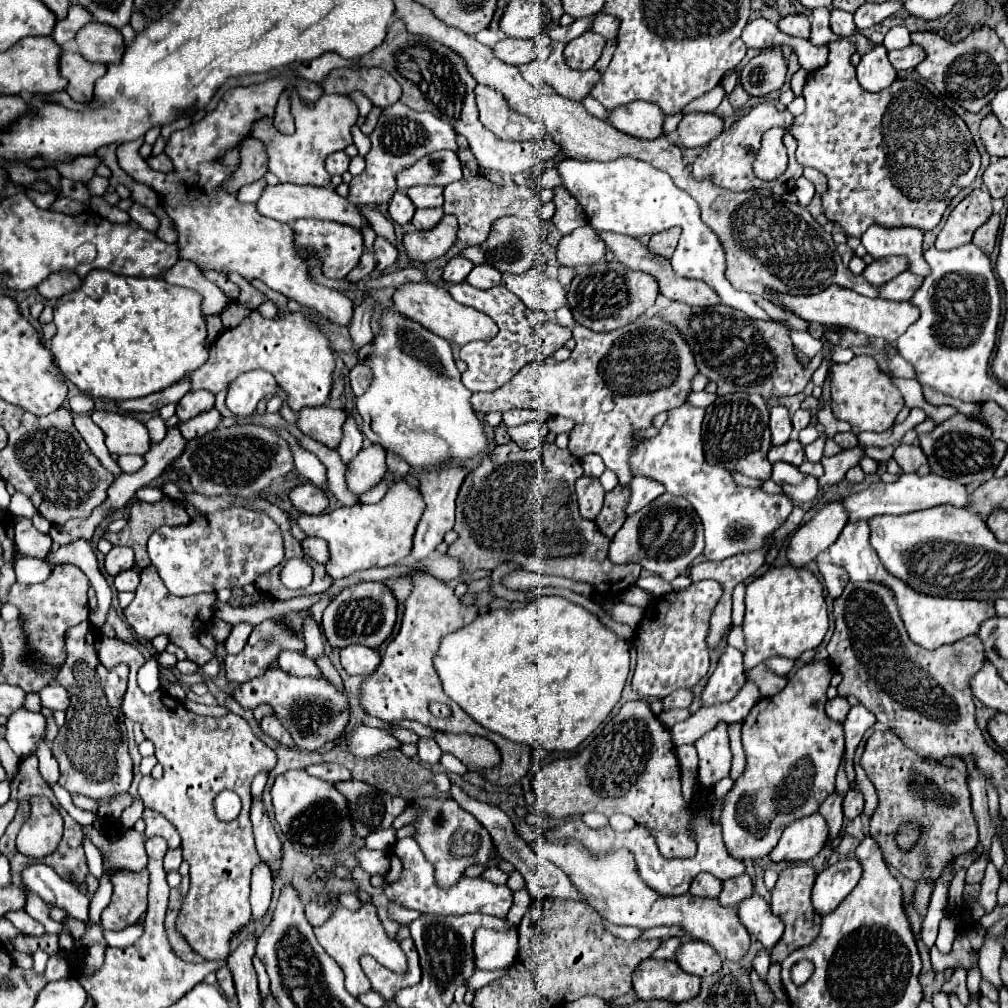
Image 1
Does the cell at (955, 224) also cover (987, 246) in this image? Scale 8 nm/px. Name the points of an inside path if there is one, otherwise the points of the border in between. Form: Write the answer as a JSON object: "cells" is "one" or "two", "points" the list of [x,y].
{"cells":"two","points":[[972,242],[975,232],[982,225],[984,225],[984,223],[986,223],[986,221],[988,221],[988,219],[990,219],[990,217],[996,211]]}

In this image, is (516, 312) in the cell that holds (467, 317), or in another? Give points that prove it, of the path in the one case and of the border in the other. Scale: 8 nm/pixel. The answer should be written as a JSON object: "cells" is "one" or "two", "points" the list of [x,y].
{"cells":"two","points":[[451,295],[458,303],[488,315],[499,329],[498,334],[493,339],[477,340],[464,345]]}

